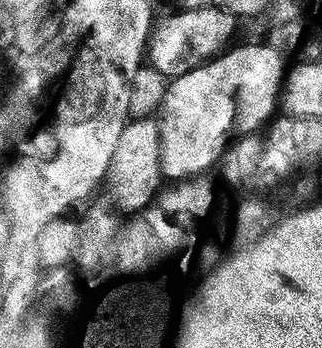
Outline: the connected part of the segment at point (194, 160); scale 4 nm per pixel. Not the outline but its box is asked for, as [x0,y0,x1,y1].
[160,43,284,179]

